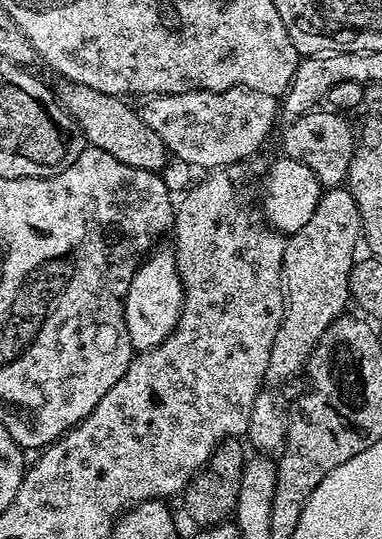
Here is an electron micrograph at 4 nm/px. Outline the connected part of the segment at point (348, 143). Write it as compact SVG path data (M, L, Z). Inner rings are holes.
M318 108L307 114L300 114L288 123L290 126L285 130L284 157L299 160L299 164L307 164L307 168L315 172L322 187L340 187L349 177L355 145L355 130L349 127L348 120L344 113L334 112L329 108Z

